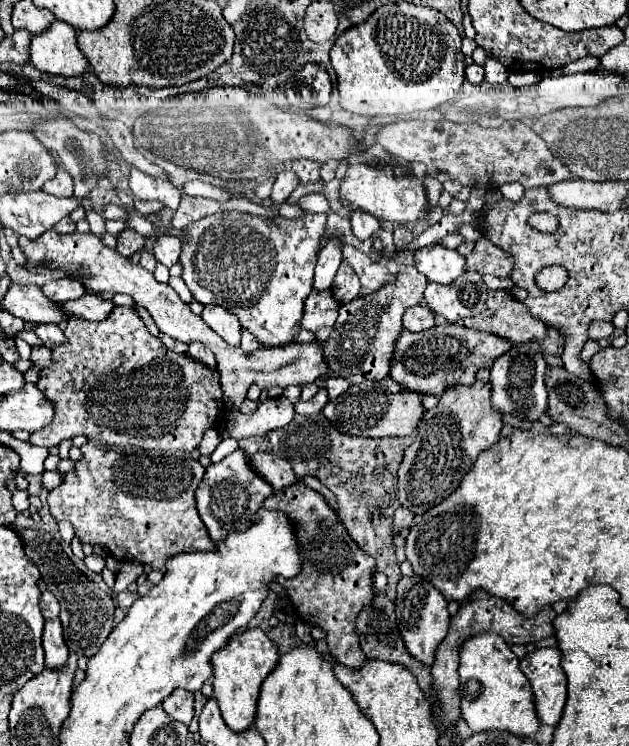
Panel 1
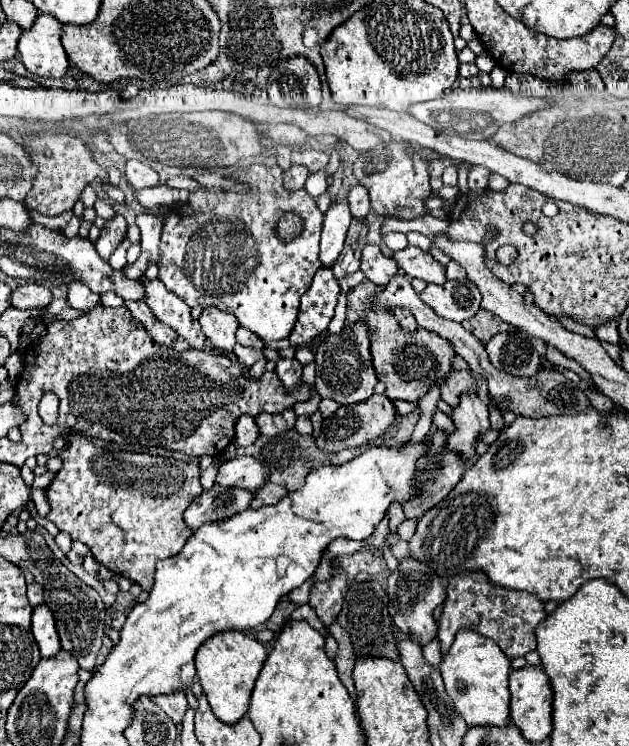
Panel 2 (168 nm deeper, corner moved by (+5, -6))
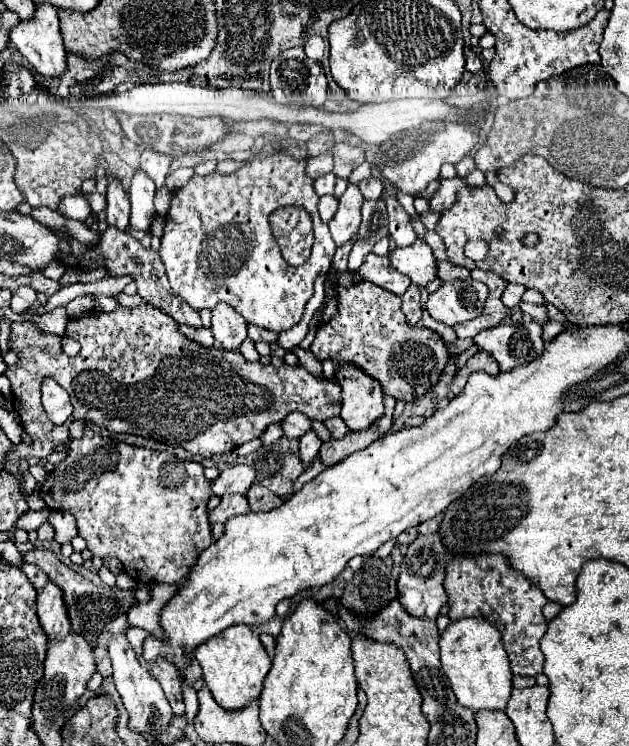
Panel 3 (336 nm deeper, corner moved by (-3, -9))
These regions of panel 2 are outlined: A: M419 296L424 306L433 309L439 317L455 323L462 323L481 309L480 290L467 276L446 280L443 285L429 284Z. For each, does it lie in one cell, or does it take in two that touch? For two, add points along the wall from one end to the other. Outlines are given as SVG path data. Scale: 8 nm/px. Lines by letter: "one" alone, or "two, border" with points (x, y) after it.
A: one

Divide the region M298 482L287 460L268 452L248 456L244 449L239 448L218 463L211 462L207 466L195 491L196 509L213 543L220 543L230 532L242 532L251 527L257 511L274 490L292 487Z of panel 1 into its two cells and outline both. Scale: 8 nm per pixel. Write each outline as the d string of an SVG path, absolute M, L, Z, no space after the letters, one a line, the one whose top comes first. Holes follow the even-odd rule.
M237 449L218 463L210 463L205 469L203 480L195 491L199 513L213 543L220 543L230 532L242 532L251 527L253 518L263 502L273 495L274 489L265 479L253 471L250 456L244 449Z
M255 452L254 455L250 455L250 462L253 471L270 483L274 490L292 487L299 482L290 463L273 453Z

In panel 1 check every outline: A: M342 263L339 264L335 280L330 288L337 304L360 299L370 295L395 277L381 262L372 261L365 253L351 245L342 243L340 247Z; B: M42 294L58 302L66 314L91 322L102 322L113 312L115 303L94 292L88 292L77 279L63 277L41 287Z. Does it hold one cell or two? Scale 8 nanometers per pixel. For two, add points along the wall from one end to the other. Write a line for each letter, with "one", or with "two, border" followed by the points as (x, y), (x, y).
A: two, border (342, 261), (358, 276), (360, 295)
B: two, border (86, 290), (79, 298), (66, 300), (59, 305)

